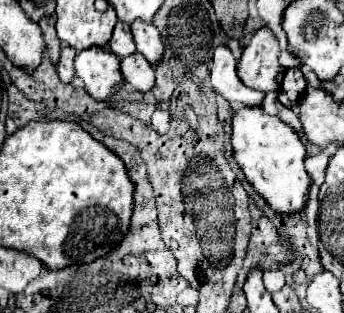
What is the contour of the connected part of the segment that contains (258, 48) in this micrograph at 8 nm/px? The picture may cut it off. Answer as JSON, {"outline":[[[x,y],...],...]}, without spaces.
{"outline":[[[260,28],[252,34],[238,60],[238,76],[254,90],[272,92],[280,88],[284,68],[278,62],[280,46],[270,28]]]}

